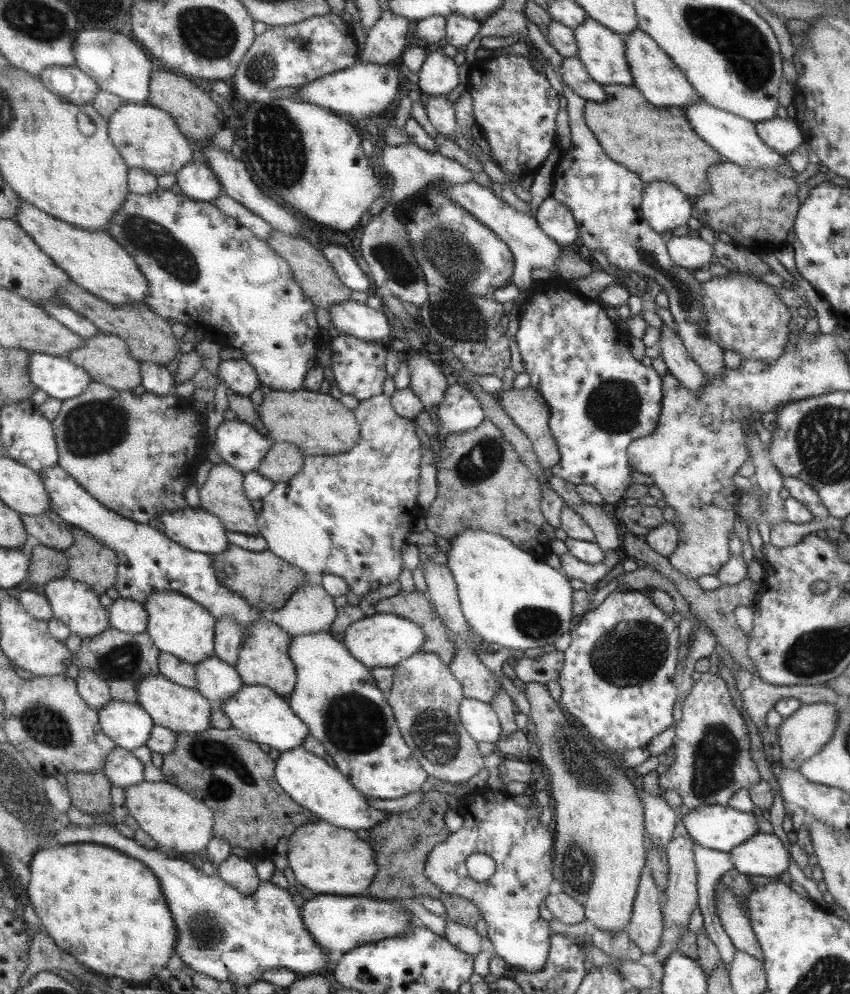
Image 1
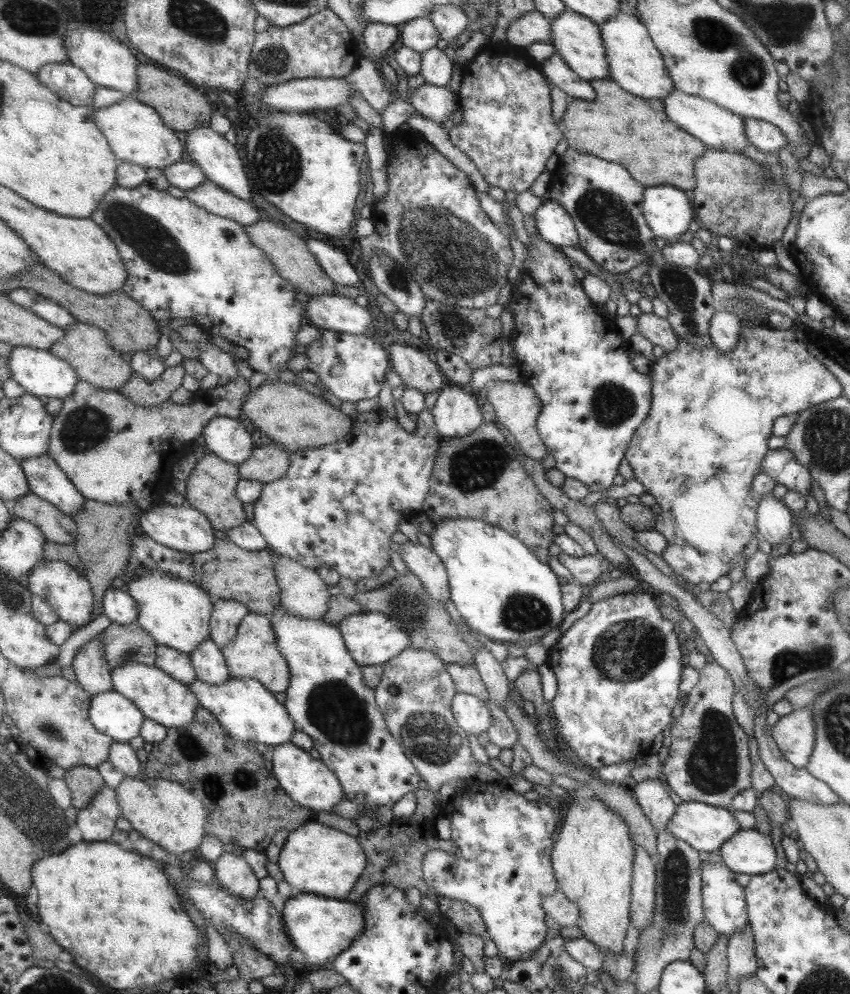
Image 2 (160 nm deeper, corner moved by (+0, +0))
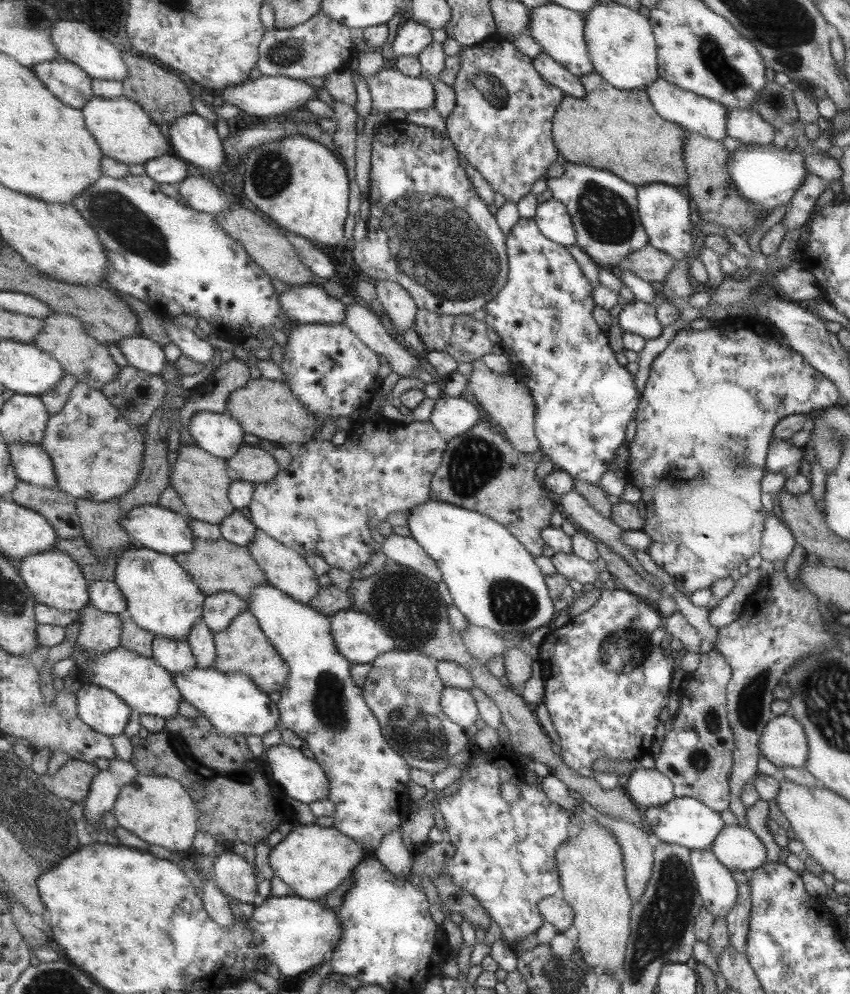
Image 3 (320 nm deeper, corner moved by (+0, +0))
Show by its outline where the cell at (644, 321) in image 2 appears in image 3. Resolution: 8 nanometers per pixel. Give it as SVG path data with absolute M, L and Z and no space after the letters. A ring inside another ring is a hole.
M636 299L627 302L616 315L618 327L622 332L637 334L645 340L658 337L662 327L655 318L655 309L653 303L647 304Z

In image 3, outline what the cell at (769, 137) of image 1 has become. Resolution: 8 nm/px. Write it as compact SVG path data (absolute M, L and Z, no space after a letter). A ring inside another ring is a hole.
M751 108L726 109L725 137L743 144L769 145L775 131Z

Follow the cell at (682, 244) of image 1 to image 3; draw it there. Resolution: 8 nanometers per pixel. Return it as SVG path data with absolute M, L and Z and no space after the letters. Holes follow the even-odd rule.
M647 244L643 248L640 248L639 251L630 252L627 259L623 259L616 266L610 267L609 269L610 271L617 272L624 268L624 270L628 270L641 280L645 280L654 285L661 285L674 264L675 262L672 256Z

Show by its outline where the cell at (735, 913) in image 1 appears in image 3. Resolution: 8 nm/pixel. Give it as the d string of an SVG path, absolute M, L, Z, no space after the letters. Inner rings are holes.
M709 848L689 851L689 864L696 880L698 893L713 916L724 917L736 897L735 880Z

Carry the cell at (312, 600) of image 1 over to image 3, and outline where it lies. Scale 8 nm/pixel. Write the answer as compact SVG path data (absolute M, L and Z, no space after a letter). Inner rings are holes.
M260 529L257 530L257 538L253 538L253 544L249 544L247 549L255 557L261 569L265 570L265 575L269 578L270 585L281 589L296 601L301 601L308 605L311 604L312 598L318 594L321 586L319 587L318 576L307 563L305 556L293 550L293 548L281 544L279 540L271 538L269 534L265 534Z

